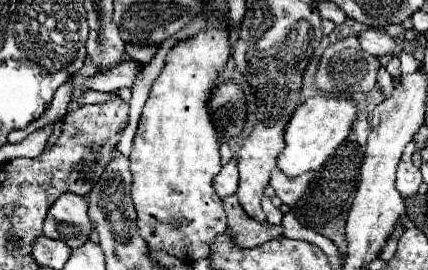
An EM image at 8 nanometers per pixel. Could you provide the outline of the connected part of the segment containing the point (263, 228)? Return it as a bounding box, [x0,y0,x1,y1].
[224,196,284,248]

